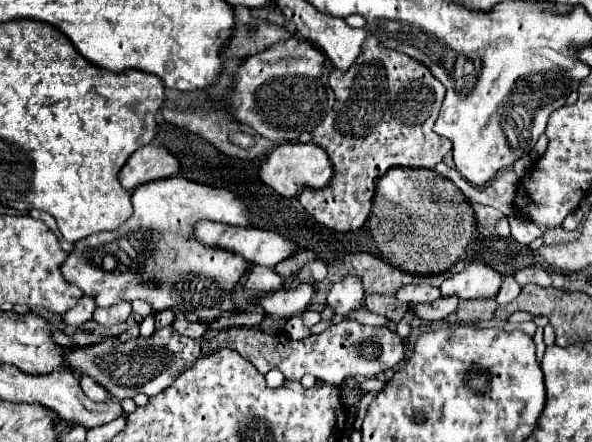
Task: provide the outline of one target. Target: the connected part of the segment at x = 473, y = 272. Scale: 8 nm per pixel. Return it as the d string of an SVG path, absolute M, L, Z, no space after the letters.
M482 262L468 264L460 274L450 276L442 282L442 296L458 296L464 300L474 298L494 298L500 290L502 276L494 274L490 266L482 266Z

